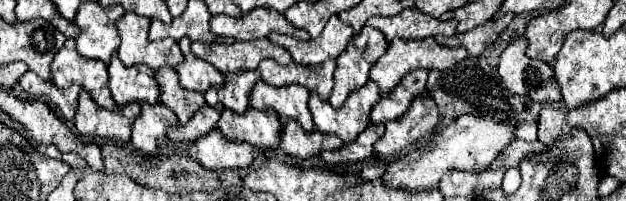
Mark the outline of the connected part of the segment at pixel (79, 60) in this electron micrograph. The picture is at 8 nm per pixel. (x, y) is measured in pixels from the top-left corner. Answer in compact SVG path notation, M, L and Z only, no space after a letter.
M67 39L53 59L53 85L57 89L69 89L73 83L89 91L97 105L109 111L117 109L107 85L107 65L97 59L81 57L75 49L75 39Z

